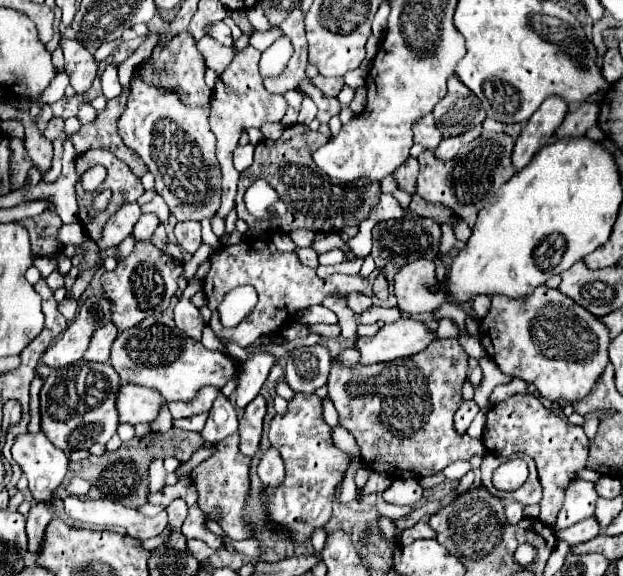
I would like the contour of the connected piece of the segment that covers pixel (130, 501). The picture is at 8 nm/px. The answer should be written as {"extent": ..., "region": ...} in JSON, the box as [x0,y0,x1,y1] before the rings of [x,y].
{"extent":[66,427,204,507],"region":[[[172,427],[166,433],[148,433],[144,437],[134,437],[132,441],[122,443],[122,447],[116,451],[108,451],[100,457],[92,455],[80,463],[70,463],[66,481],[70,481],[74,475],[80,475],[82,479],[86,479],[94,485],[92,497],[106,497],[106,499],[122,503],[126,507],[138,507],[138,505],[146,503],[148,463],[154,457],[176,457],[180,463],[184,463],[202,445],[204,445],[204,441],[202,441],[200,433],[194,433],[194,431],[182,431],[182,429]]]}

